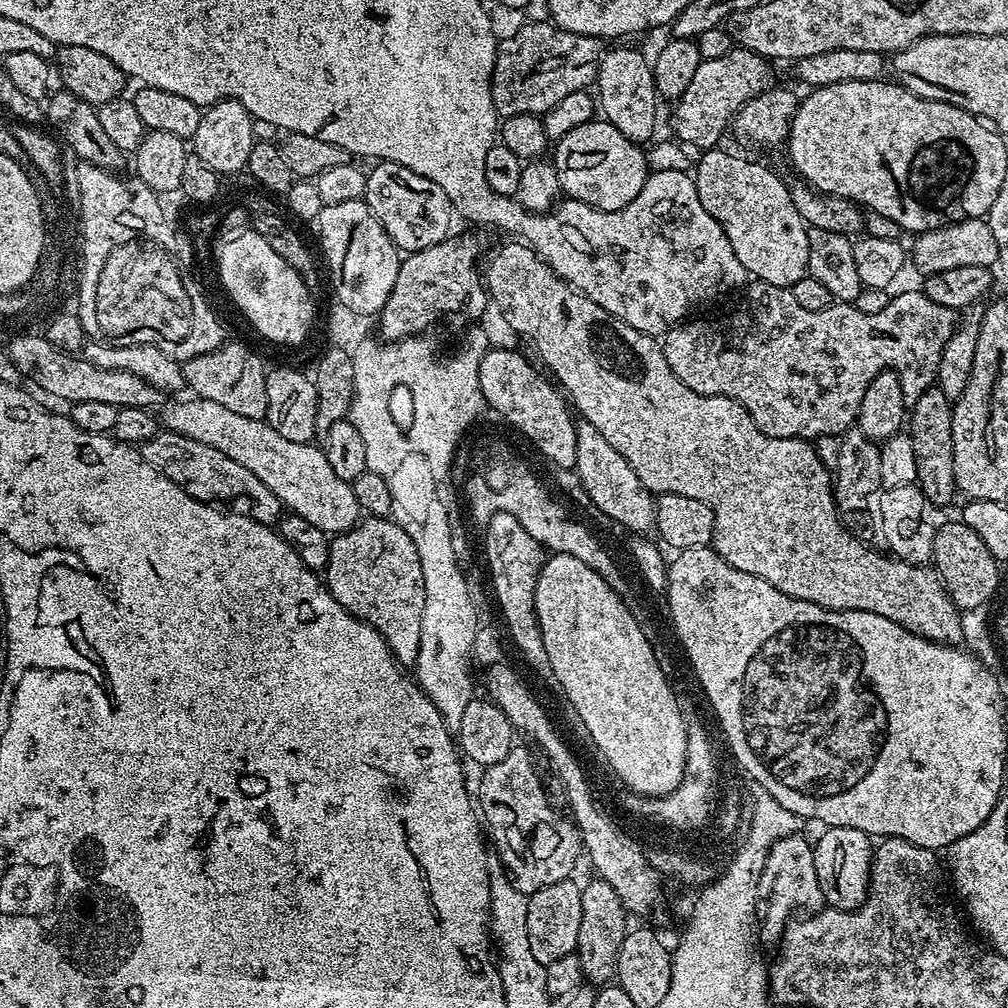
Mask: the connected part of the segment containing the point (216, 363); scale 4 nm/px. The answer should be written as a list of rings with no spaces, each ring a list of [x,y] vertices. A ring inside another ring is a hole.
[[[225,342],[210,354],[198,354],[183,361],[184,383],[193,397],[218,402],[242,418],[262,420],[266,417],[266,378],[264,360],[256,352],[251,352],[244,344]]]

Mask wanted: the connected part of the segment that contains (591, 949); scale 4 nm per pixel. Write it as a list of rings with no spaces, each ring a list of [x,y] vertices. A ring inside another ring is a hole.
[[[599,878],[581,887],[582,923],[578,925],[578,942],[576,957],[582,962],[584,979],[593,986],[604,986],[616,975],[618,950],[622,950],[624,935],[630,931],[629,913],[625,911],[622,898],[618,896],[614,886]]]

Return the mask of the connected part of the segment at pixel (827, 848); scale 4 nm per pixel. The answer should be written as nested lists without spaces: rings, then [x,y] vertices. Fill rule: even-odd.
[[[828,826],[823,831],[824,833],[814,840],[812,853],[814,854],[814,874],[818,874],[818,886],[824,895],[825,905],[829,908],[857,908],[868,896],[868,885],[872,879],[873,841],[862,830],[854,830],[853,828]]]

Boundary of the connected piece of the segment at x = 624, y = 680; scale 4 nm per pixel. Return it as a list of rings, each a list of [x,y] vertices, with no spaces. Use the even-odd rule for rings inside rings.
[[[557,552],[545,559],[534,590],[536,617],[550,658],[550,676],[560,683],[570,707],[584,723],[596,748],[608,759],[616,776],[640,798],[669,796],[684,781],[687,726],[682,704],[672,693],[672,680],[663,672],[654,650],[623,598],[582,558]]]

